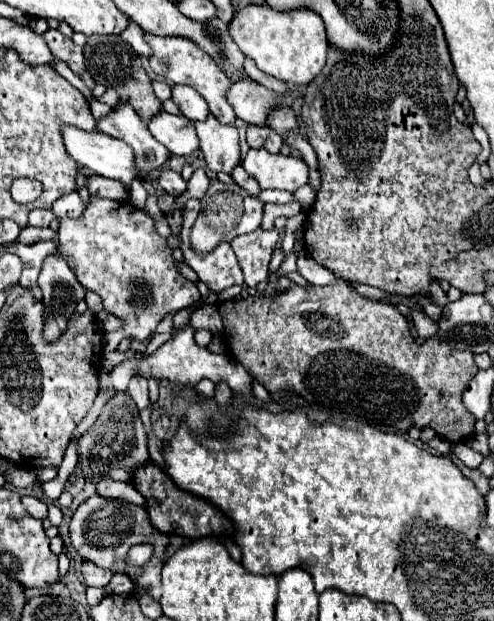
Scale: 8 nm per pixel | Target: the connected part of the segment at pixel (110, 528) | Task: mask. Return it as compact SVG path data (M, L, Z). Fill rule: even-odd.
M92 495L72 515L70 541L82 559L88 559L88 561L100 565L100 567L112 571L114 575L118 575L118 573L128 575L132 579L134 587L138 587L142 593L160 601L160 569L162 569L162 561L164 561L164 551L166 551L170 539L166 533L160 533L158 529L152 527L144 507L126 503L120 499L104 499L100 495ZM138 543L154 545L154 555L152 555L150 563L144 565L142 569L124 567L124 557L126 557L128 549Z

